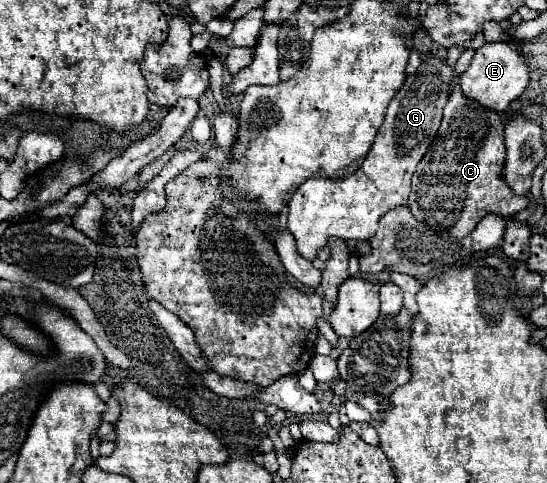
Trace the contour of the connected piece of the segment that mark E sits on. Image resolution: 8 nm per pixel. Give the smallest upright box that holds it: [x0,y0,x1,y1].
[459,42,529,112]

